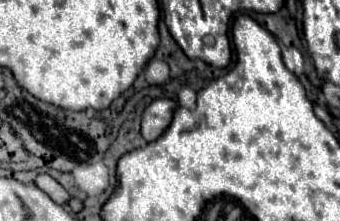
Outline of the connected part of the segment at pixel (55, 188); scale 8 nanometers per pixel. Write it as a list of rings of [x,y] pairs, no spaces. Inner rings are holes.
[[[44,173],[38,175],[36,185],[38,185],[46,195],[50,195],[52,201],[58,203],[58,205],[66,205],[66,203],[70,201],[70,193],[68,193],[56,179],[52,179],[50,175],[44,175]]]

